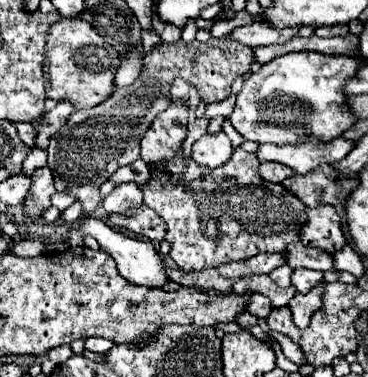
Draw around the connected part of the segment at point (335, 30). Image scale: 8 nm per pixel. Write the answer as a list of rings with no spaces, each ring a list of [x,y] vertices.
[[[329,26],[323,30],[315,30],[317,36],[321,38],[331,38],[331,36],[347,36],[349,34],[349,26]]]

